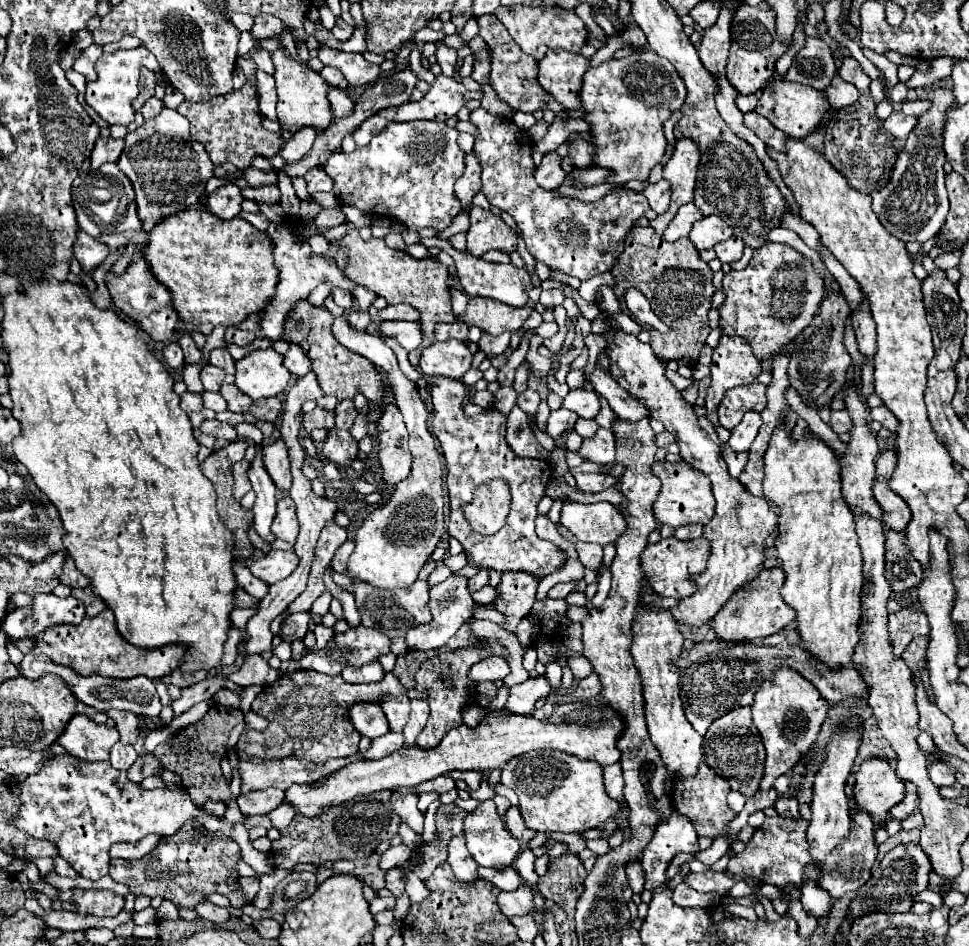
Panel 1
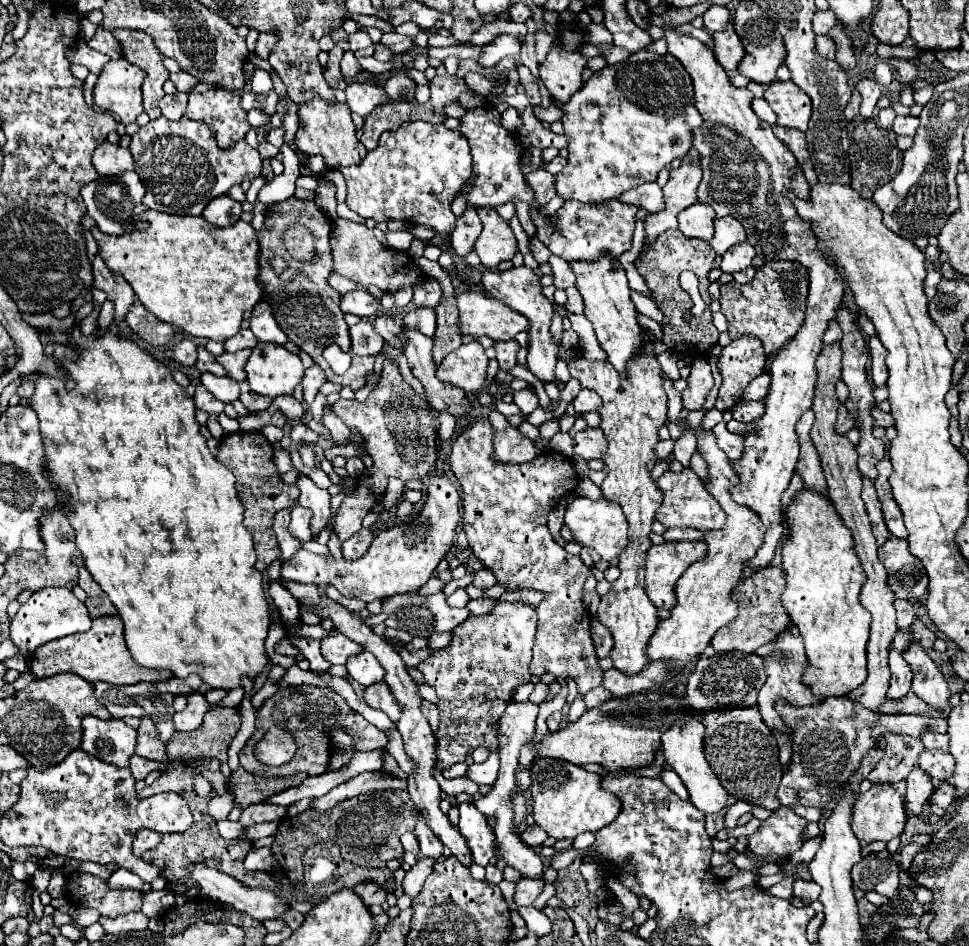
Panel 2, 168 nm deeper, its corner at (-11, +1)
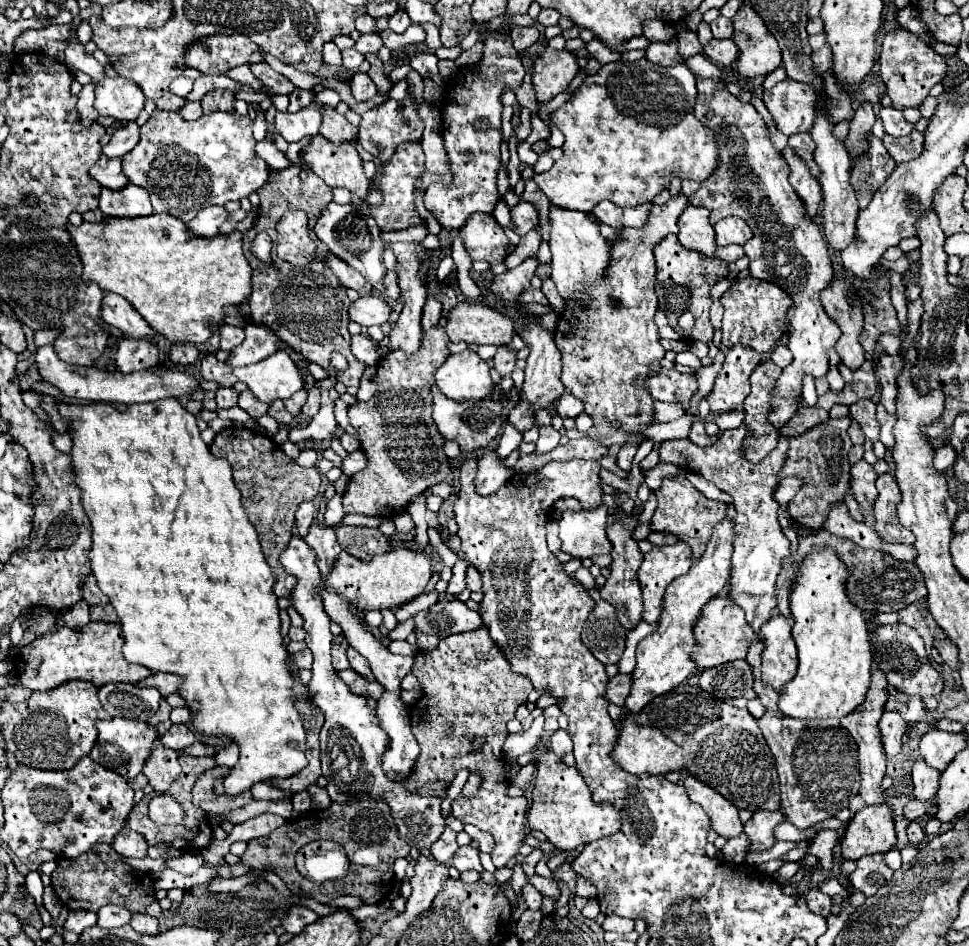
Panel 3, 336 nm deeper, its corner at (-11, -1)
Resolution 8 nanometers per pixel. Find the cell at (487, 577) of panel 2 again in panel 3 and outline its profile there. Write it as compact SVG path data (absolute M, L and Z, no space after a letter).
M468 566L468 570L466 570L466 588L470 592L478 592L482 588L480 584L482 584L482 578L480 578L478 570L474 566Z

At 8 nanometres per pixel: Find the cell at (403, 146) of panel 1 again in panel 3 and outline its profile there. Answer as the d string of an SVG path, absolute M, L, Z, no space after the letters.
M418 140L404 142L404 144L400 144L396 148L396 154L392 156L392 160L388 164L384 164L384 174L380 178L380 190L384 194L382 206L370 206L364 200L364 206L360 208L356 204L358 196L352 196L352 200L354 200L352 206L358 212L362 212L362 214L372 216L382 230L404 230L404 228L410 228L410 226L418 226L422 222L422 218L418 216L416 206L414 206L414 182L416 182L416 178L420 174L424 174L424 152L422 152L422 144Z

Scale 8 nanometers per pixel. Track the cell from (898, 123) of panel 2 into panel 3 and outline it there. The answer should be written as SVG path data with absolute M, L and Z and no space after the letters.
M882 108L880 118L882 118L882 124L884 124L884 132L894 136L894 138L908 136L912 132L912 124L906 122L902 112L896 110L896 108Z

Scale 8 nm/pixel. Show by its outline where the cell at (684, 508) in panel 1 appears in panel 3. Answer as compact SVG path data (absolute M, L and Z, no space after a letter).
M678 474L674 478L664 478L662 486L654 494L656 494L658 506L656 506L656 512L654 512L652 520L650 520L650 530L654 530L654 532L668 532L668 534L678 536L684 544L692 546L692 558L698 560L702 556L702 550L706 548L706 544L710 540L712 528L718 522L724 520L728 506L722 504L722 502L708 500L702 492L698 492L688 482L688 478L684 474Z

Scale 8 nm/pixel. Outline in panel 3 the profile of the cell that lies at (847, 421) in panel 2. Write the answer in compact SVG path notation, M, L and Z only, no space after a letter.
M830 418L800 436L790 438L790 450L786 452L786 466L782 468L782 478L794 476L802 480L802 488L788 504L790 520L804 528L820 530L828 518L828 512L834 504L842 504L846 490L850 488L850 462L848 450L852 448L848 426L850 418Z

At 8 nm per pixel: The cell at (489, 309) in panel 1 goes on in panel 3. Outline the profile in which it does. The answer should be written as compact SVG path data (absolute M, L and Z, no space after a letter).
M460 302L446 318L450 342L504 346L514 336L512 320L480 302Z

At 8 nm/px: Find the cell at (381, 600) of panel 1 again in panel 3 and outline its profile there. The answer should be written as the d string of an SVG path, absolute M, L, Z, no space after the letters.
M438 600L430 610L418 612L416 628L424 634L446 638L450 634L470 632L482 626L482 618L476 610L470 610L460 600Z

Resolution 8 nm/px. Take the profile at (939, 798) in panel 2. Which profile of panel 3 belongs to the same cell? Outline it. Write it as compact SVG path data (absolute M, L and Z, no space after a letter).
M911 799L904 806L904 818L909 821L915 821L917 818L926 814L926 804L916 799Z

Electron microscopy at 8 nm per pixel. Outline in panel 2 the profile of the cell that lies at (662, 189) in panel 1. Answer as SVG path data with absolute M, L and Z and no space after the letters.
M656 182L632 188L630 192L624 192L618 200L628 202L628 204L636 204L638 208L644 208L648 212L660 212L664 208L662 188Z

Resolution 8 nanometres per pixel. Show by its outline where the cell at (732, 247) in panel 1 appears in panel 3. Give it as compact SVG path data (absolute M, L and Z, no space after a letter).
M730 244L730 246L716 246L716 256L724 262L736 262L740 258L744 258L744 248L738 244Z

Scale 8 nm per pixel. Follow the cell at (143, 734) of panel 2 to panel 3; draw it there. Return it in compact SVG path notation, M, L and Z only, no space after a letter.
M156 740L152 754L146 760L144 766L144 776L150 780L150 786L154 788L156 794L166 794L170 784L174 782L174 778L180 772L180 762L178 762L178 754L164 748L160 744L160 740Z

